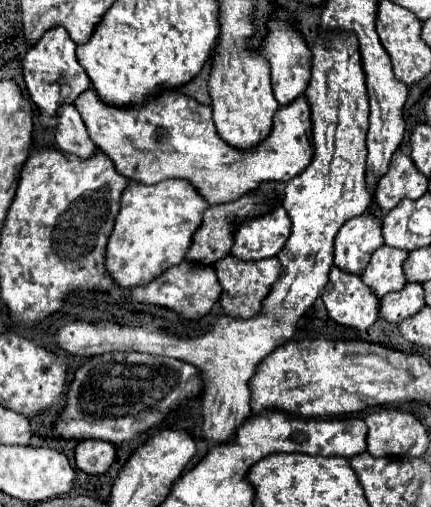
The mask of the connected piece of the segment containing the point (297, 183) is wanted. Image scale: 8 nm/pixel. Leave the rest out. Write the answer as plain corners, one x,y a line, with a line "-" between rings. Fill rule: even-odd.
328,34
326,40
316,40
312,54
312,80
306,96
312,108
314,158
302,174
286,184
282,208
292,220
292,232
276,256
282,264
282,272
272,284
270,296
266,296
262,312
250,320
222,316
210,332
198,338
178,338
166,332
146,332
144,328
126,328
112,322
68,322
54,334
54,342
60,350
80,358
106,352
150,352
188,360
200,368
206,384
202,398
202,436
208,448
232,442
236,430
252,416
248,380
270,350
292,338
296,322
320,296
328,282
334,238
342,224
364,214
372,206
372,194
366,192
364,182
368,154
368,94
358,40
354,34

